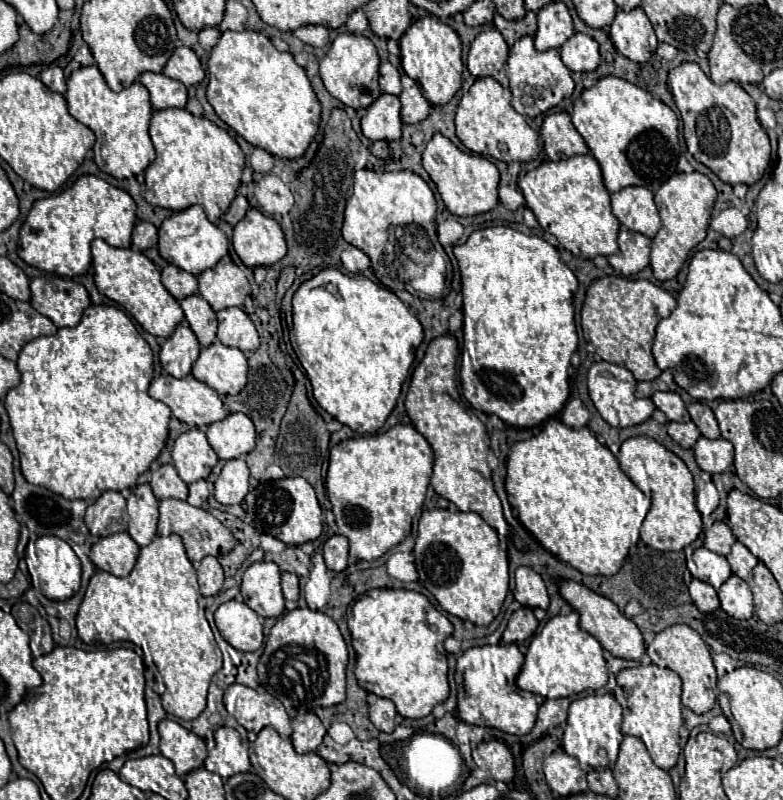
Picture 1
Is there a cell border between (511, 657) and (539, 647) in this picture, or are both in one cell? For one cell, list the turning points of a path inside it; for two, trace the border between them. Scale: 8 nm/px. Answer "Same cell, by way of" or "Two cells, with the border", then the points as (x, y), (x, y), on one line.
Two cells, with the border (525, 654), (525, 662), (516, 682), (522, 690), (533, 692), (539, 699)

